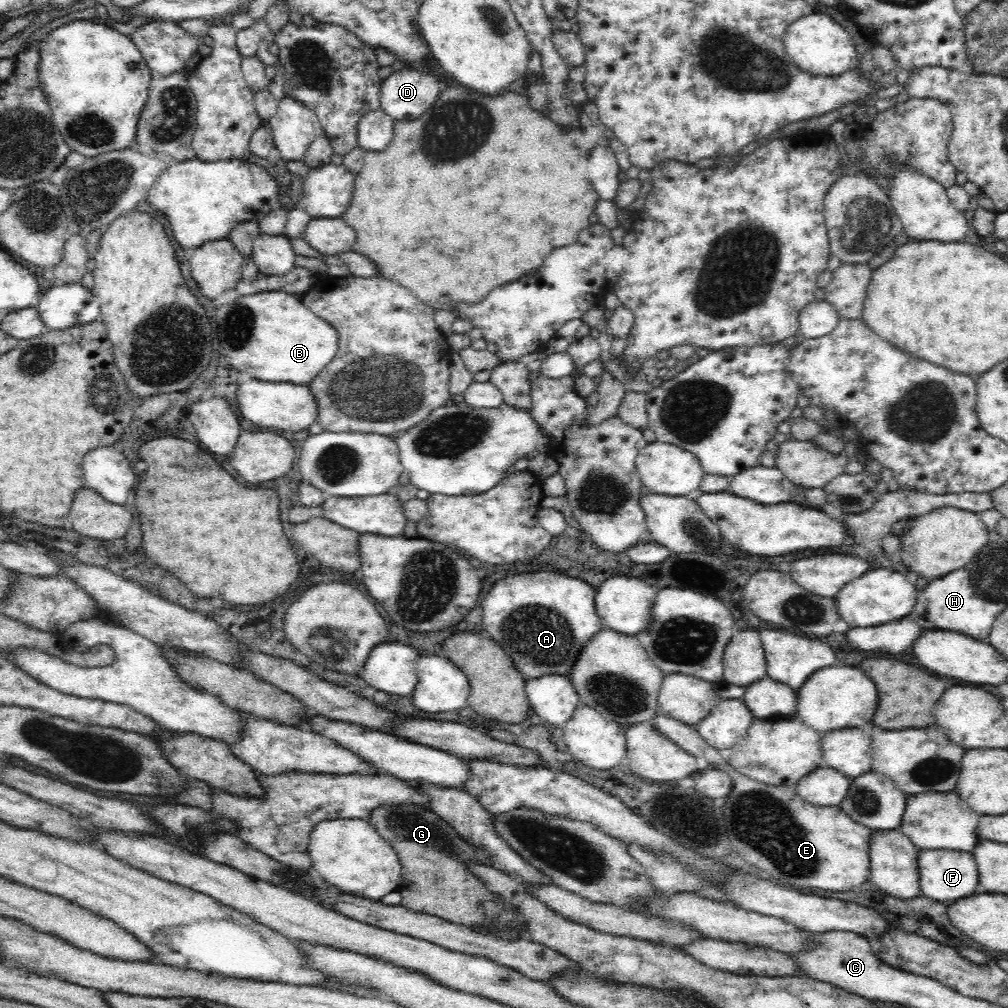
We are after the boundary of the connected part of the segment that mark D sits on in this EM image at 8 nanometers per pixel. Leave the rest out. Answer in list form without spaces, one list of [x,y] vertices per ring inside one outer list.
[[[406,67],[382,80],[378,102],[396,121],[413,121],[435,103],[439,94],[439,82],[431,74]]]

